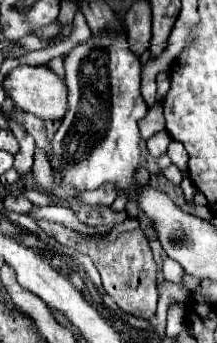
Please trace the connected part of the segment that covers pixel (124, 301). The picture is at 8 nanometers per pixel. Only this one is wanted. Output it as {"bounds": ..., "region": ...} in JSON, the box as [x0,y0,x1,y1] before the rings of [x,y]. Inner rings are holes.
{"bounds":[37,220,157,318],"region":[[[37,220],[39,226],[53,238],[57,238],[61,244],[75,246],[79,250],[85,250],[91,260],[95,260],[95,266],[101,274],[105,292],[113,298],[113,302],[125,310],[125,314],[133,314],[137,318],[151,318],[157,308],[157,264],[153,262],[149,242],[141,228],[121,232],[113,242],[107,238],[83,238],[81,234],[73,232],[71,228],[65,228],[63,224],[53,224],[47,220]]]}

